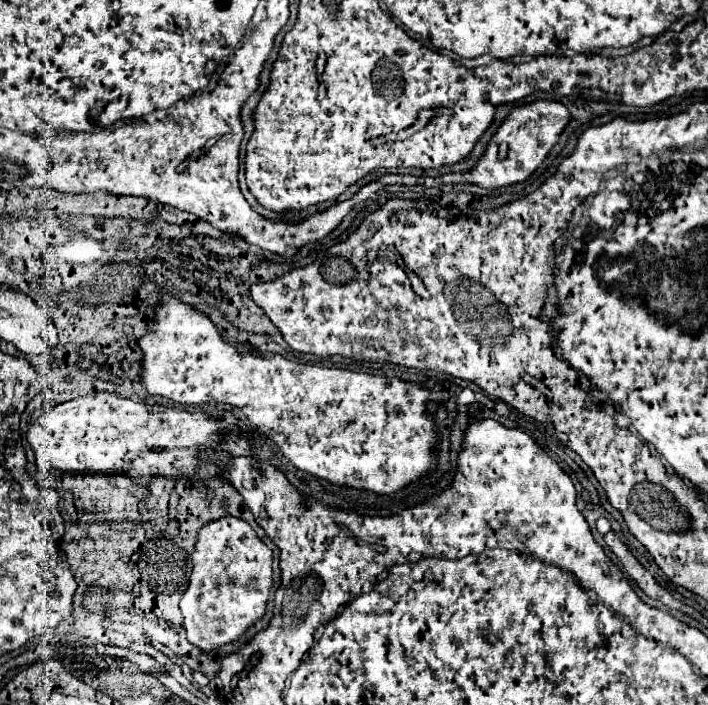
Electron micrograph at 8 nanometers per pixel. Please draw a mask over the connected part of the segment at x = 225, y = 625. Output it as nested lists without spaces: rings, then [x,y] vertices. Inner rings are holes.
[[[239,517],[211,521],[199,531],[193,553],[193,573],[181,597],[187,639],[203,651],[217,649],[241,637],[249,625],[265,615],[265,603],[273,583],[271,549],[257,537],[251,525]]]

